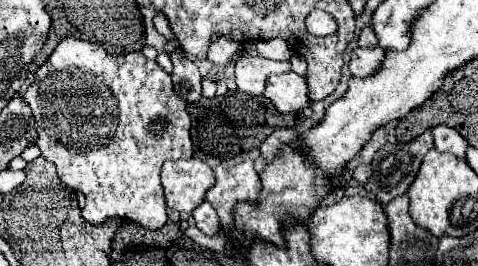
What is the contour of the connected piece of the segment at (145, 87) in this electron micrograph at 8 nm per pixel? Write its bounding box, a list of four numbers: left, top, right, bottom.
[21,37,193,229]

